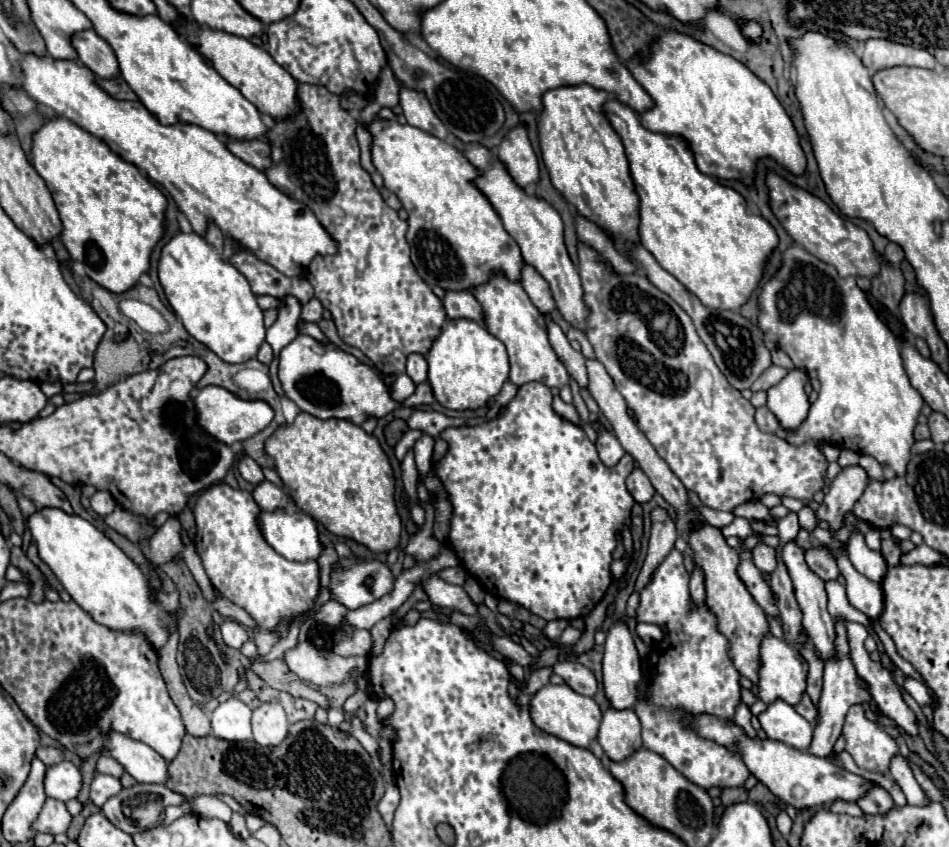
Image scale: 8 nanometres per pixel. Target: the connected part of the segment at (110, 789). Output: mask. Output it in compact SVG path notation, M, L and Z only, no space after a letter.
M96 774L94 780L92 780L92 784L90 784L90 800L92 800L98 808L102 808L102 804L104 804L110 796L118 794L120 790L122 790L122 784L120 784L118 778L108 776L108 774Z

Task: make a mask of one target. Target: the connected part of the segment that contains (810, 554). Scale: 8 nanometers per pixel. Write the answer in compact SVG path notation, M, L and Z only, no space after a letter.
M814 546L812 550L806 550L806 562L812 572L816 572L822 580L834 580L838 578L838 566L832 558L832 554L820 546Z

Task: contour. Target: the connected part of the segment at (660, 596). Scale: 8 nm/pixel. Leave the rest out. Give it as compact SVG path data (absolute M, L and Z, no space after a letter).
M674 548L668 552L668 556L660 562L660 566L654 570L650 582L642 588L640 592L640 604L636 610L636 620L638 622L648 622L656 624L664 630L664 654L658 654L652 664L652 684L650 684L650 702L638 702L634 706L634 712L638 714L642 722L642 742L644 748L660 754L666 758L680 774L684 774L688 780L692 780L696 786L708 790L712 786L716 788L728 788L728 786L742 786L746 778L750 776L746 764L740 760L738 754L732 754L724 746L718 746L712 740L704 740L696 736L692 730L684 728L680 724L680 712L678 710L702 710L702 712L712 712L712 714L734 714L736 704L740 702L740 674L728 660L728 640L718 632L716 628L716 616L706 608L694 608L690 602L690 592L688 592L688 572L682 562L682 554Z

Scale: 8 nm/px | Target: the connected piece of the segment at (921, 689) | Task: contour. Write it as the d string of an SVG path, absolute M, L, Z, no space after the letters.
M906 676L906 678L904 678L904 690L910 692L910 696L912 696L920 706L924 706L924 704L932 706L932 700L930 700L930 696L928 696L928 690L926 690L926 686L924 686L922 682Z

